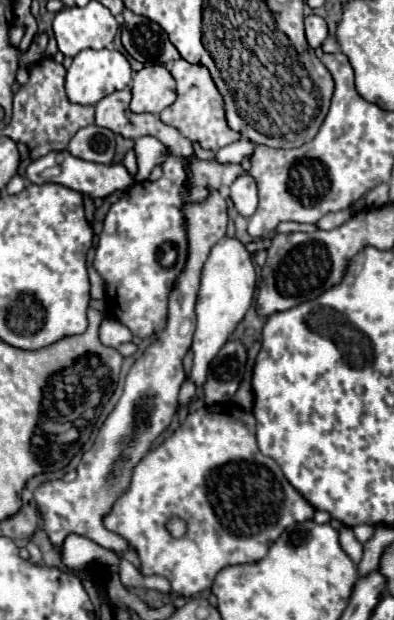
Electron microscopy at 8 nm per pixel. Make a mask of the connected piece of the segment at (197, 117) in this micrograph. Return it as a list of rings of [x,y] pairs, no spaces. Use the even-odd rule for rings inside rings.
[[[179,58],[169,64],[169,72],[173,74],[173,78],[177,82],[177,100],[159,114],[159,118],[165,124],[177,128],[183,136],[187,136],[191,142],[197,142],[201,148],[213,150],[213,152],[217,152],[219,148],[223,148],[231,142],[237,142],[241,138],[239,132],[235,132],[227,126],[223,96],[219,94],[213,78],[205,66],[191,64],[187,60]]]

